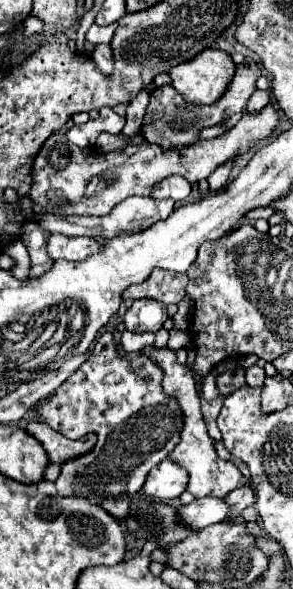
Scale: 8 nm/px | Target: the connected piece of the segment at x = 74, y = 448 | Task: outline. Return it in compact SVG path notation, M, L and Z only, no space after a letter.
M31 422L29 434L35 436L43 444L43 448L47 450L53 464L63 464L63 462L75 460L75 458L87 454L97 442L95 434L87 434L81 440L69 440L63 434L51 430L45 422Z

